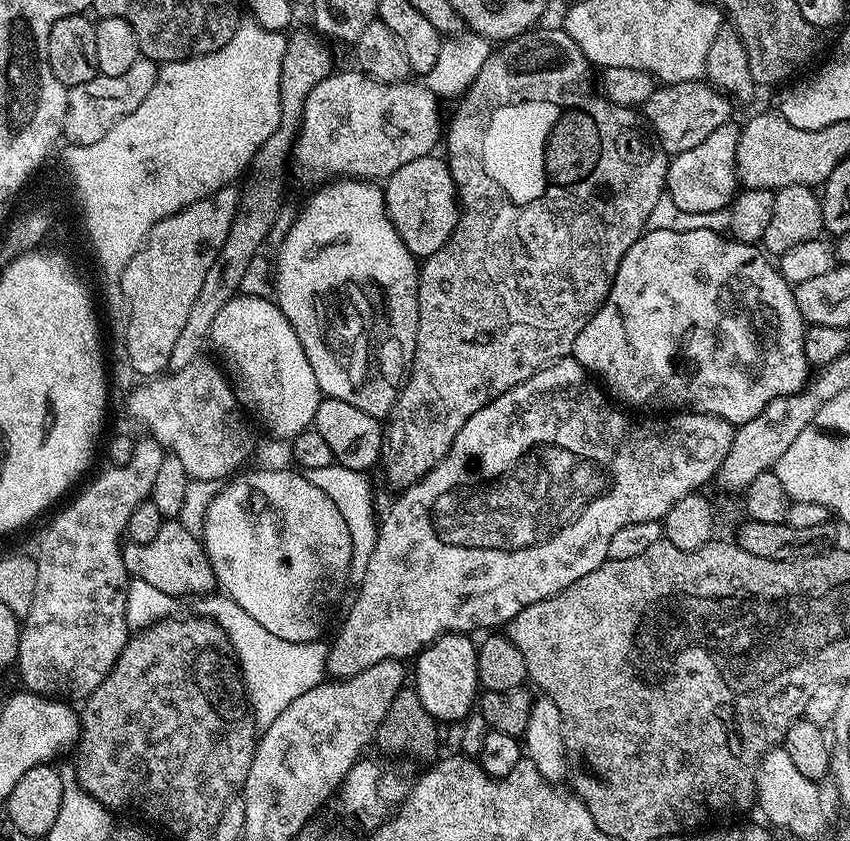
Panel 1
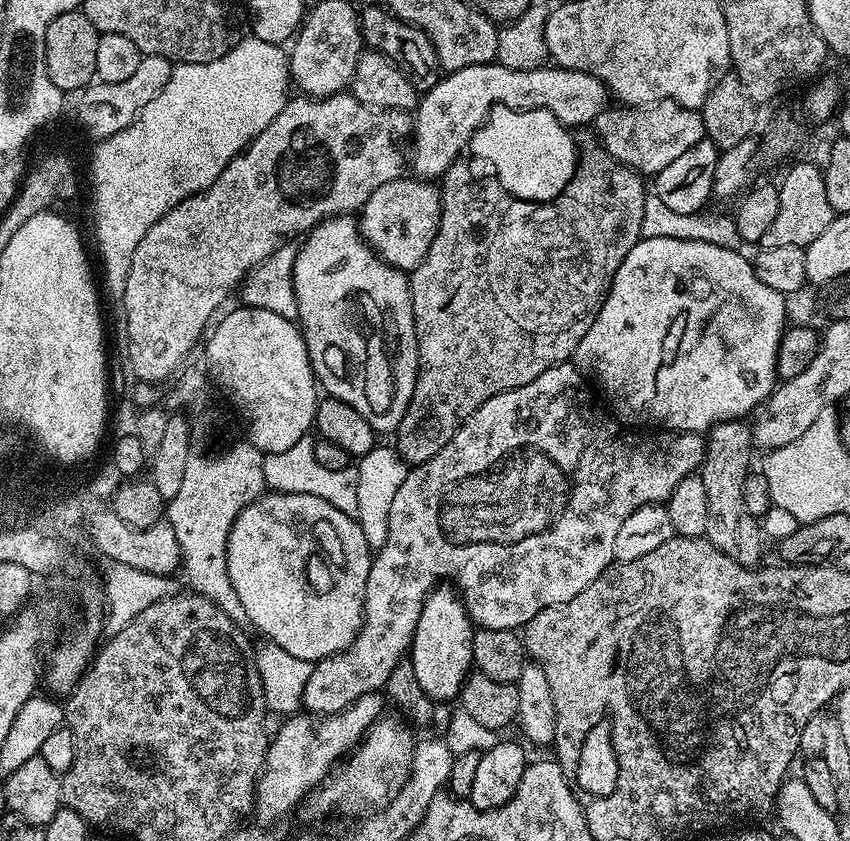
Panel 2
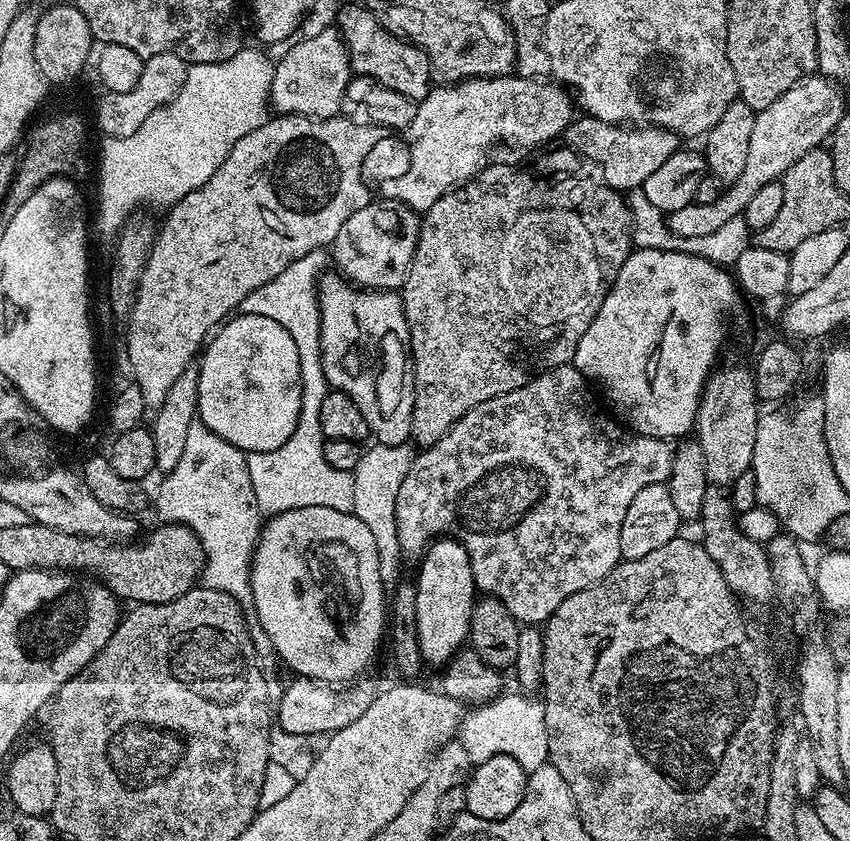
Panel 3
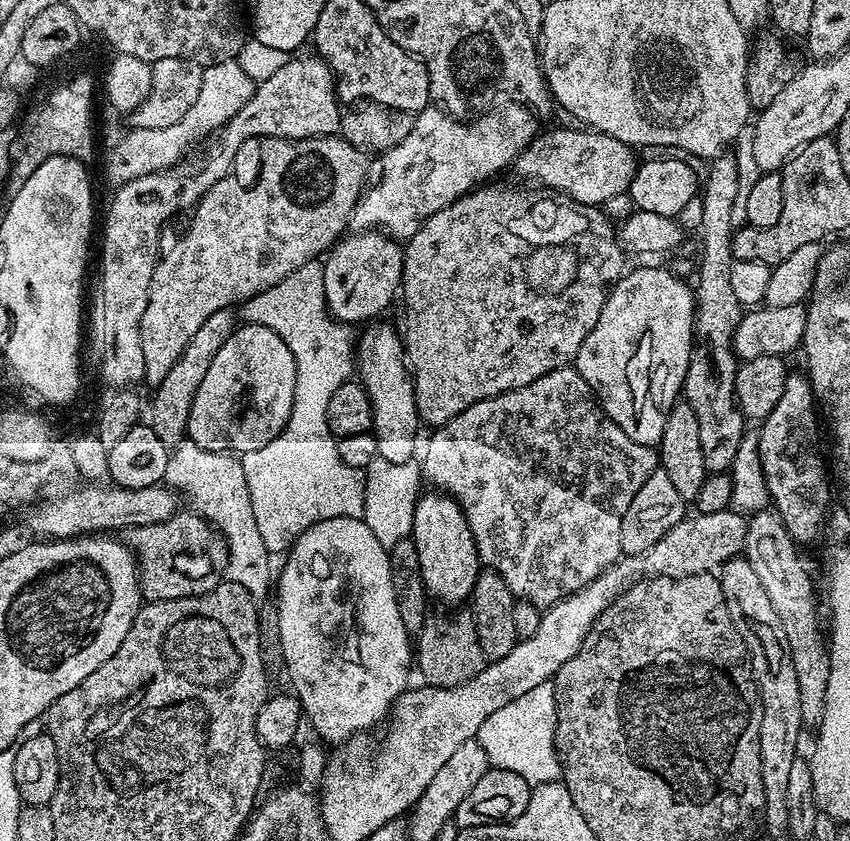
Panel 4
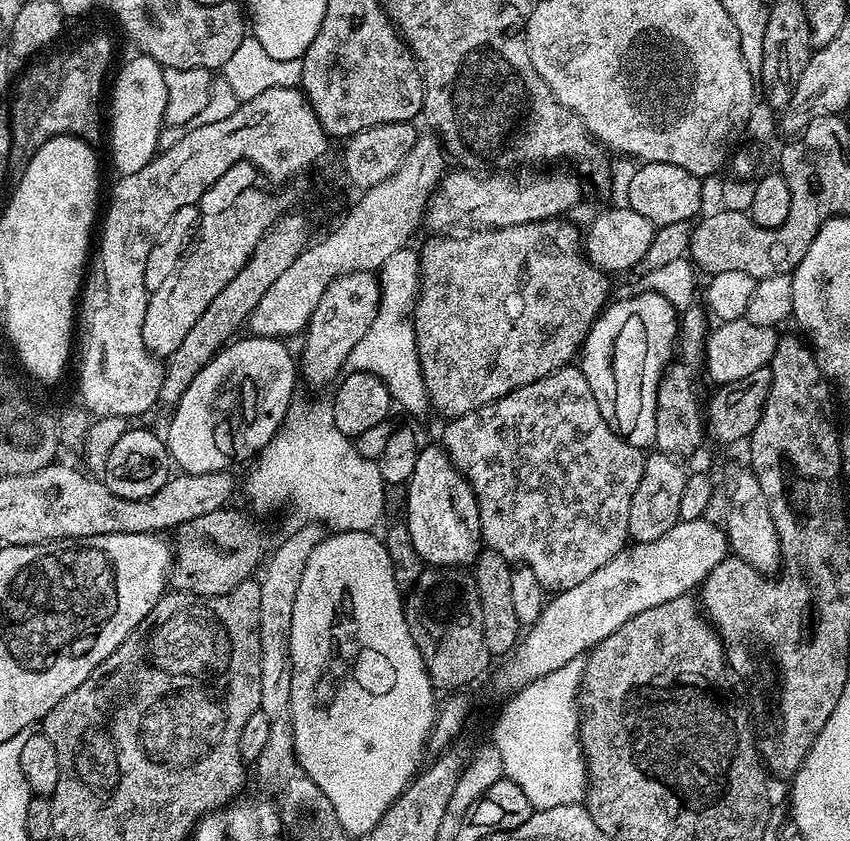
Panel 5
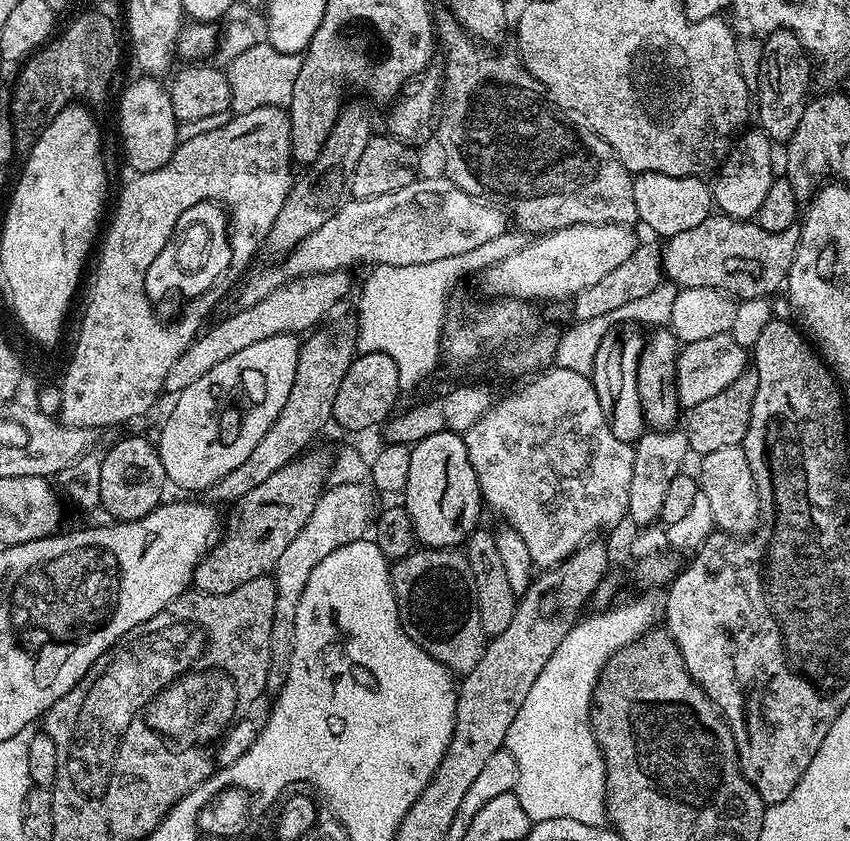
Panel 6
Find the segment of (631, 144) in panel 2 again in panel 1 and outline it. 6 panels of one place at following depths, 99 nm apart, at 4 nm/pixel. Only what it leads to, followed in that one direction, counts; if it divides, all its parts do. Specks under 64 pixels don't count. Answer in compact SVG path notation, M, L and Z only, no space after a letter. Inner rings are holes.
M691 80L681 84L665 84L653 87L650 98L642 106L642 116L648 119L650 127L656 131L655 143L665 153L675 154L691 150L698 142L706 139L706 134L718 130L718 126L733 119L729 97L708 82Z

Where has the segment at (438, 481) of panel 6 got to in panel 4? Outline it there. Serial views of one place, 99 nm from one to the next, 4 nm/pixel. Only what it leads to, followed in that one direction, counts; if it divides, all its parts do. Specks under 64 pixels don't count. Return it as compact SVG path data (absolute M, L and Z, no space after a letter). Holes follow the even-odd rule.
M428 490L416 501L410 537L418 546L418 562L422 566L422 582L433 601L441 600L448 606L460 606L469 599L474 582L480 577L482 565L478 546L472 537L463 510L451 496Z

